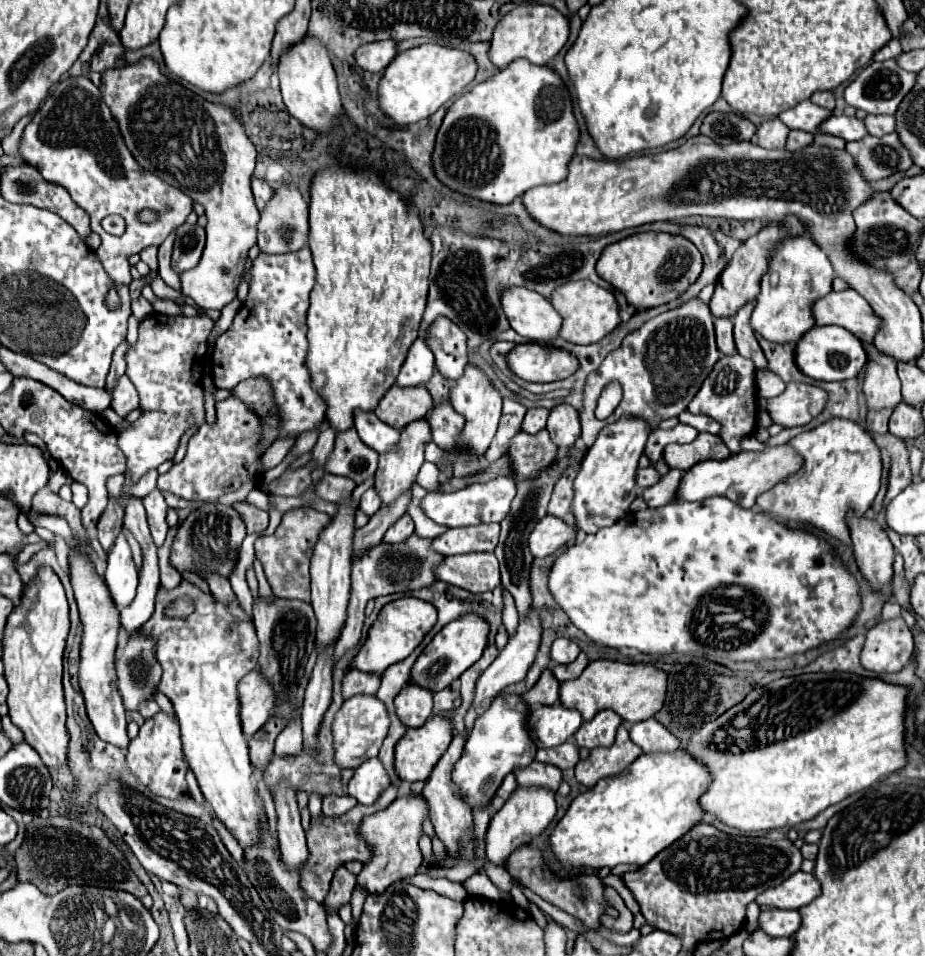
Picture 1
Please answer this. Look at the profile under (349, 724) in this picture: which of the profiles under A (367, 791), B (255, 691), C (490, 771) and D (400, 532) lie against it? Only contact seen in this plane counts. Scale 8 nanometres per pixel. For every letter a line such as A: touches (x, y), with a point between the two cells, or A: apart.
A: touches (365, 761)
B: apart
C: apart
D: apart

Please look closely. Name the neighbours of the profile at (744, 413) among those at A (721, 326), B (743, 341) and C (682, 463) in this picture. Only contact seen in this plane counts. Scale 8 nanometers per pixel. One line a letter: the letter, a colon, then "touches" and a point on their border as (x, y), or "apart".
A: touches (728, 355)
B: touches (747, 358)
C: touches (725, 443)

